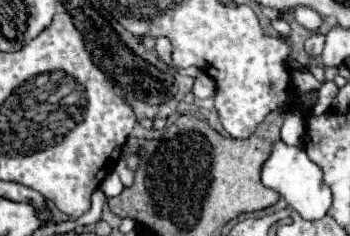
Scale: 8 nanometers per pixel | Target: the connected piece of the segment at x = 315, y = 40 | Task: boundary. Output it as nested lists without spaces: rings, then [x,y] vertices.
[[[312,33],[306,39],[306,51],[310,55],[320,55],[322,53],[322,47],[324,47],[324,35],[322,33]]]

